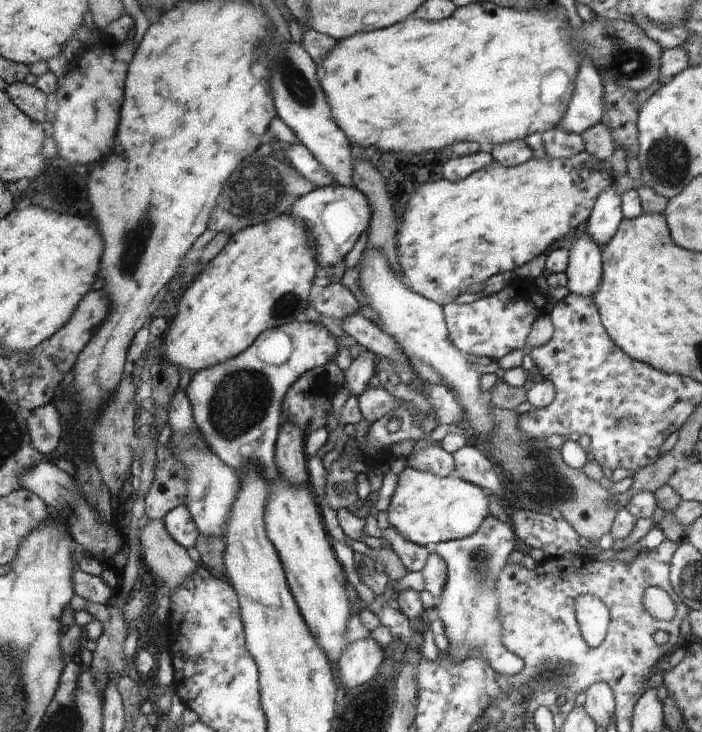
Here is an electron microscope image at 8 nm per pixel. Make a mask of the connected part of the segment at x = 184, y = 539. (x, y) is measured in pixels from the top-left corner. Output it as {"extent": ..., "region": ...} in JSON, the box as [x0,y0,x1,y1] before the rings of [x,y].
{"extent":[164,505,199,549],"region":[[[186,505],[173,508],[164,518],[168,534],[185,549],[196,545],[199,530]]]}

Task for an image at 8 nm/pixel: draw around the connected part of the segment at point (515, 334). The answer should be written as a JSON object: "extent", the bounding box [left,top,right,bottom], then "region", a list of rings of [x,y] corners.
{"extent":[444,284,538,361],"region":[[[512,284],[471,303],[460,305],[452,302],[444,306],[444,313],[449,334],[458,350],[497,361],[516,348],[524,348],[532,322],[538,316],[530,296],[516,292]]]}

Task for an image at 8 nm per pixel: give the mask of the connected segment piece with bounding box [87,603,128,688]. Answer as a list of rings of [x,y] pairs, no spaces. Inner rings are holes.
[[[90,603],[87,609],[103,626],[103,633],[97,640],[90,666],[102,688],[107,683],[107,674],[110,671],[118,673],[126,666],[126,661],[122,659],[122,643],[128,634],[128,628],[121,614],[123,610],[124,608],[119,610],[100,603]]]

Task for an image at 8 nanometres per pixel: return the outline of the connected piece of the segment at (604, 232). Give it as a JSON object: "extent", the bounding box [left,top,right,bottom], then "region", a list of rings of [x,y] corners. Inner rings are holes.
{"extent":[586,186,623,250],"region":[[[615,186],[601,194],[593,206],[592,216],[586,222],[586,233],[602,250],[612,240],[623,221],[621,198]]]}

